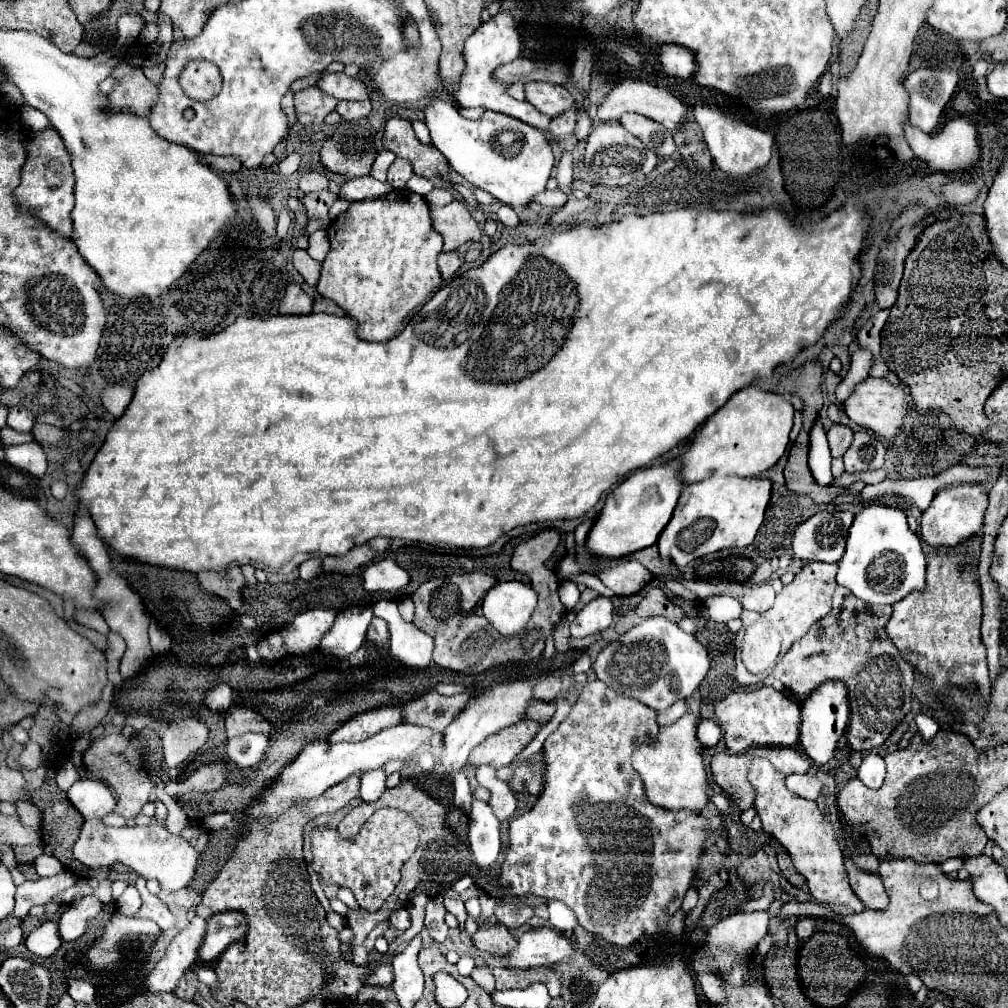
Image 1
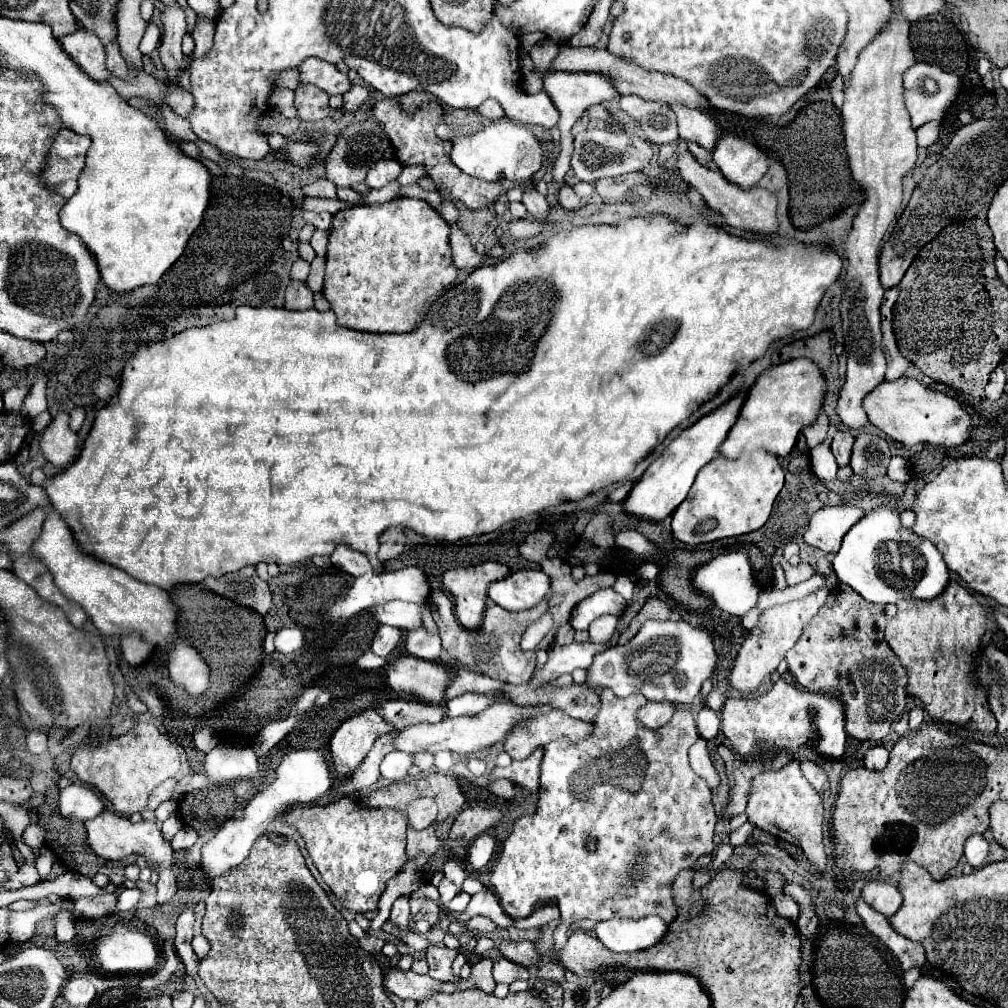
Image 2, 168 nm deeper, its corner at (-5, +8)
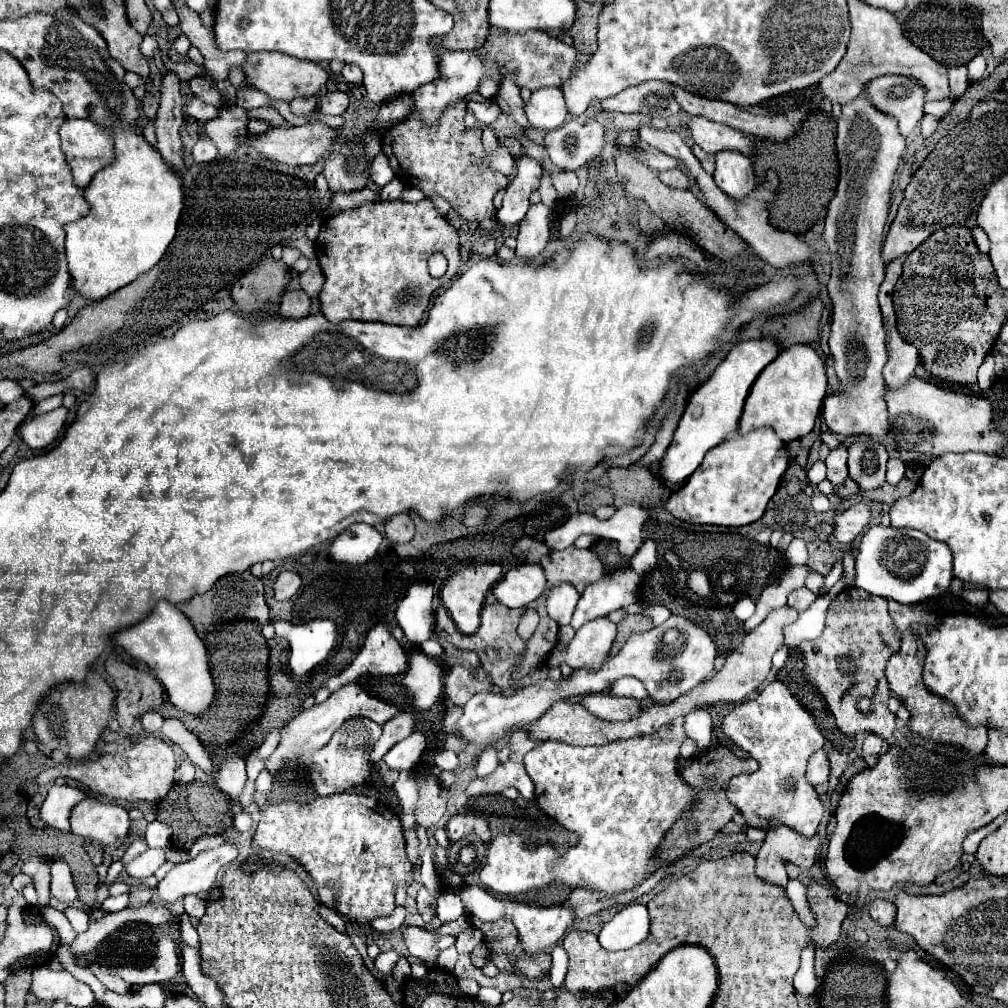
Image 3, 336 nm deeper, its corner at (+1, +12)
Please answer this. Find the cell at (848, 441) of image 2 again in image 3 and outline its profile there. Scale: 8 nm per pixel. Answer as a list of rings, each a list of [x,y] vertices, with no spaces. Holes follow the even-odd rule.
[[[841,445],[839,449],[833,449],[829,453],[829,457],[825,459],[825,463],[827,463],[827,479],[831,481],[831,485],[837,491],[839,487],[843,487],[843,483],[849,477],[849,473],[847,473],[847,449],[845,449],[845,445]]]

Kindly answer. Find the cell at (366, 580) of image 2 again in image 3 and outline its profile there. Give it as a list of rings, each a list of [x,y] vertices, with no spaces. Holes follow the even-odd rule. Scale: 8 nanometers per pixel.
[[[355,523],[351,529],[345,529],[331,545],[329,555],[333,561],[349,563],[349,565],[363,565],[377,555],[381,533],[373,525]]]

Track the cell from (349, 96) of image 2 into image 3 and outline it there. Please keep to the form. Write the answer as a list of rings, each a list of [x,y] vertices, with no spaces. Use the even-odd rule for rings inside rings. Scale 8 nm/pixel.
[[[327,91],[319,99],[319,113],[323,115],[341,115],[349,105],[349,97],[343,91]]]

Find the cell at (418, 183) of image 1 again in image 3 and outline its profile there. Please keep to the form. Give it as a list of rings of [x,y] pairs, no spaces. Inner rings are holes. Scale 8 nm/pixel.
[[[393,179],[389,185],[383,187],[383,195],[385,195],[387,199],[399,199],[401,193],[403,193],[403,183],[401,183],[399,179]]]

